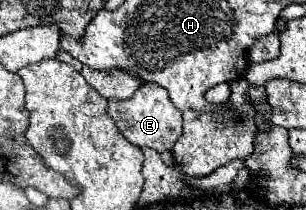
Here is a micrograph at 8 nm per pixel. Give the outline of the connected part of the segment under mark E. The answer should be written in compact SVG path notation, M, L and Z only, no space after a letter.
M159 84L141 86L129 100L109 100L107 112L123 136L139 148L153 148L159 153L173 150L177 138L181 136L181 112L175 104L171 104L167 90Z

